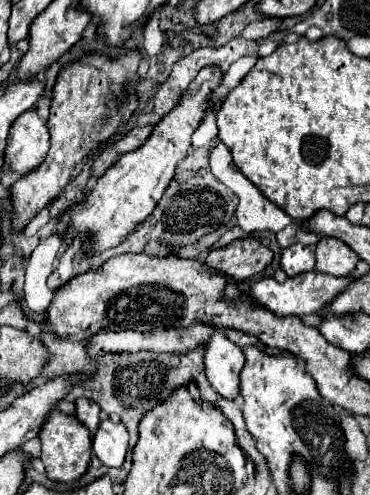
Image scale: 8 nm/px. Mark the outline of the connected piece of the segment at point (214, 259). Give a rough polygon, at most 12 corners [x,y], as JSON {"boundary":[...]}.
{"boundary":[[254,237],[212,249],[208,267],[236,281],[270,265],[272,251]]}

